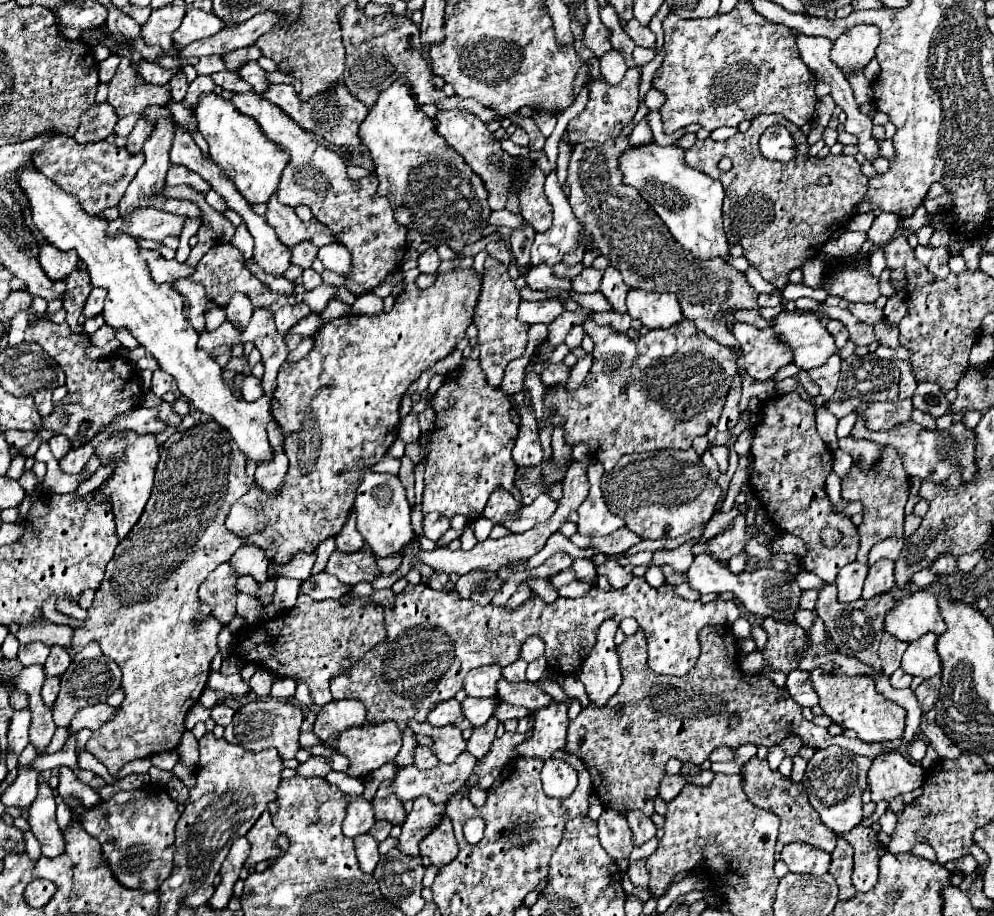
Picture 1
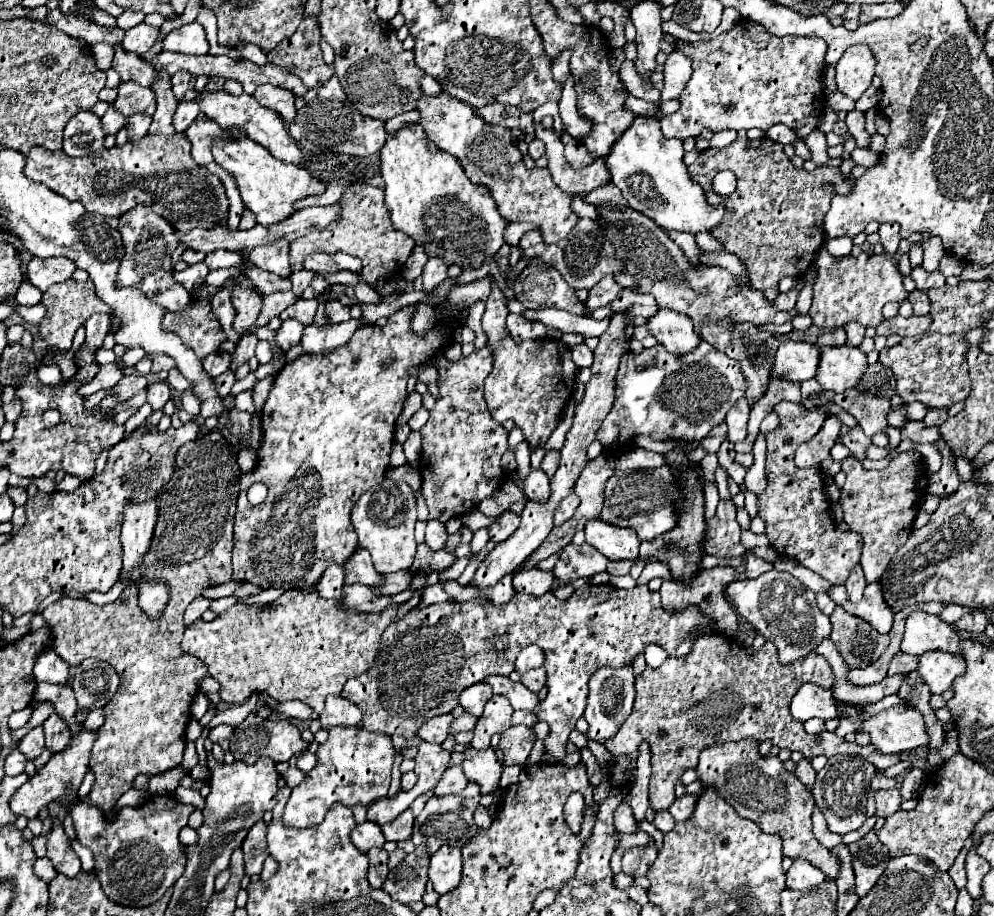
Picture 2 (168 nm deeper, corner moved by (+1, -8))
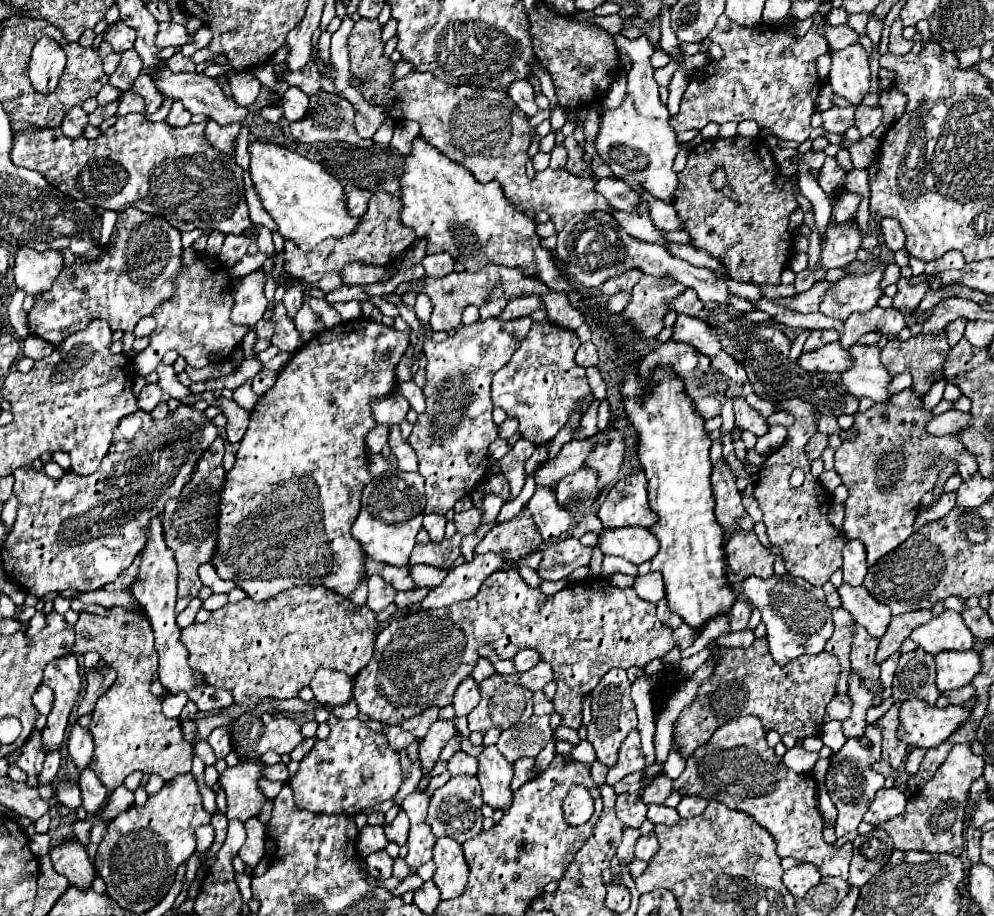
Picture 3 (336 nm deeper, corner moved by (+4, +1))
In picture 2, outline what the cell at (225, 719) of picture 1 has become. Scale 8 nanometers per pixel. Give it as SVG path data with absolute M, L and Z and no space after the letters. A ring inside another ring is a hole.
M216 726L216 728L212 728L212 732L210 732L208 738L210 738L214 744L220 744L224 752L228 752L228 738L230 738L232 730L234 730L232 726Z

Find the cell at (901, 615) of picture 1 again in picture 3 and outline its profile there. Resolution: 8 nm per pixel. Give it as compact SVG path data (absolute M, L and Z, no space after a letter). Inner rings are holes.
M943 609L943 613L933 617L929 623L915 627L909 639L931 655L937 655L939 651L967 651L973 645L969 627L963 623L959 613L949 609Z

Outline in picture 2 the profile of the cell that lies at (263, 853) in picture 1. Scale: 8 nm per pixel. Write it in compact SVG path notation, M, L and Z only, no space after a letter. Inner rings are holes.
M258 820L248 836L242 842L242 850L244 850L244 872L246 876L254 876L262 872L262 864L268 856L268 848L266 848L266 824L264 820Z

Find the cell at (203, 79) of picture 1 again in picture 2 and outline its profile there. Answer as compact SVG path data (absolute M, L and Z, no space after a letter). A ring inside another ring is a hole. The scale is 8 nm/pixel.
M190 100L190 102L180 102L178 110L174 114L174 128L178 132L186 132L186 128L196 120L200 112L200 104L198 100Z

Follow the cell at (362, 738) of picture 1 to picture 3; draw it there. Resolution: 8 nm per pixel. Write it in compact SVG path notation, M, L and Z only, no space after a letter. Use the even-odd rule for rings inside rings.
M335 715L329 717L331 733L327 739L317 741L313 749L303 757L299 771L291 777L289 785L295 795L295 805L299 809L307 809L313 813L361 813L369 807L375 807L387 799L393 799L401 785L401 767L399 767L399 753L393 751L387 743L383 733L375 733L365 727L359 719L339 719Z

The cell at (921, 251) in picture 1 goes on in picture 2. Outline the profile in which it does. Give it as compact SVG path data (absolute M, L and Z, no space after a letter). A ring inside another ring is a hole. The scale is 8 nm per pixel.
M922 266L914 268L910 278L916 282L916 290L930 290L930 288L942 288L946 282L944 282L944 276L936 270L936 272L926 272Z

